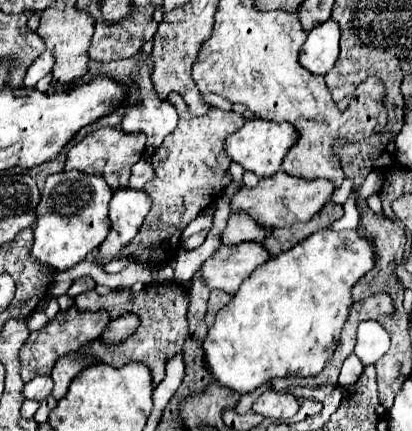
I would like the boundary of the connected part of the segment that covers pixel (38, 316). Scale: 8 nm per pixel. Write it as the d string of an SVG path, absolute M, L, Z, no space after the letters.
M33 311L27 319L27 325L31 331L35 331L35 329L41 329L47 321L49 321L49 317L45 315L45 311Z

